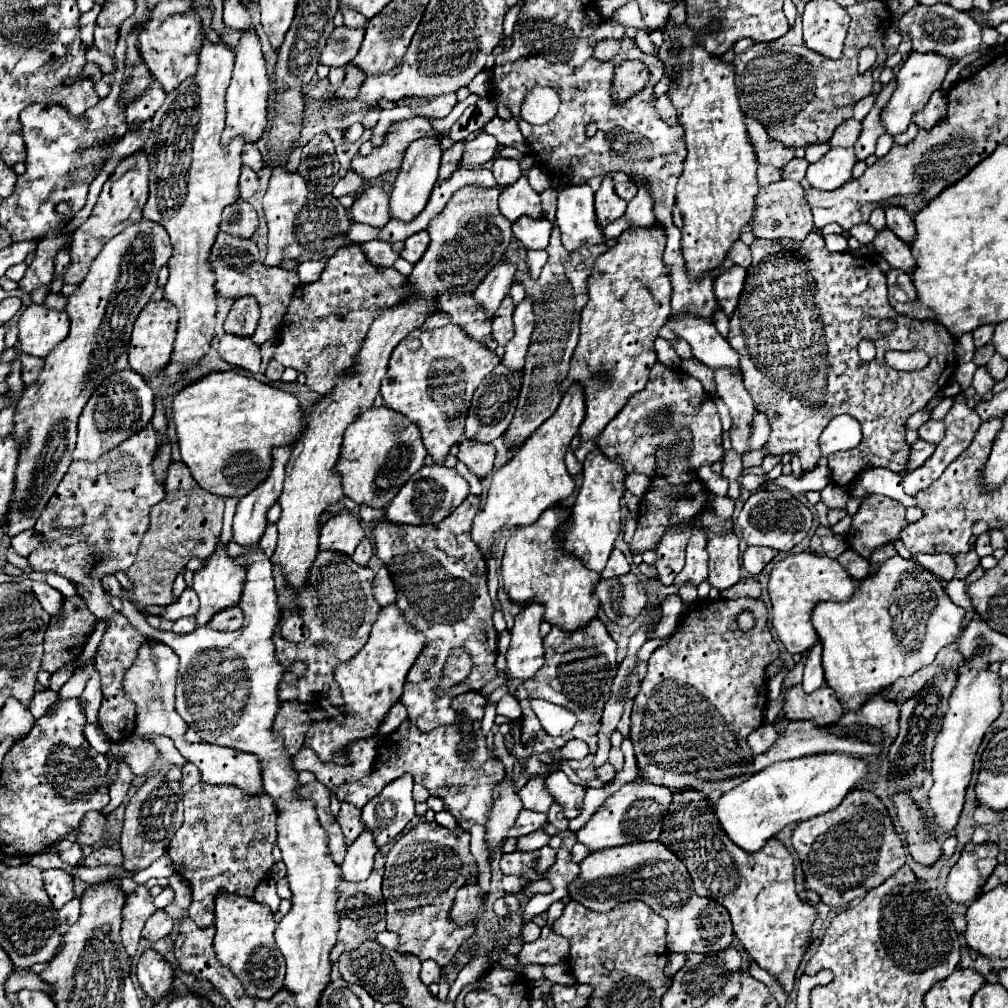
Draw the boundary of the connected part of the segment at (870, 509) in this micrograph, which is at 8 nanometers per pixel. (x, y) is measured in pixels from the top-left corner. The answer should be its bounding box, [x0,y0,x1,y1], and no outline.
[845,495,909,559]

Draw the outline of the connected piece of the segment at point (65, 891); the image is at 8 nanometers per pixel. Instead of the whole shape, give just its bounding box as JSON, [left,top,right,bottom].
[43,869,73,909]

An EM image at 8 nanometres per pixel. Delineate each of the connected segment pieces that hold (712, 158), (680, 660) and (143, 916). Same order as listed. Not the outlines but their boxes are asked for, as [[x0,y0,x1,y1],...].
[[659,25,759,277],[631,599,779,793],[121,885,155,957]]

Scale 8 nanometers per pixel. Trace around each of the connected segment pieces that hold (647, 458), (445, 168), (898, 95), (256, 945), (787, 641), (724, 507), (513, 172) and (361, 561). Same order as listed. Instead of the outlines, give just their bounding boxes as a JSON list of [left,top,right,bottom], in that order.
[[597,363,723,475],[439,141,463,181],[881,53,955,135],[215,895,285,999],[769,551,855,655],[713,497,733,519],[491,157,521,187],[353,539,373,565]]

